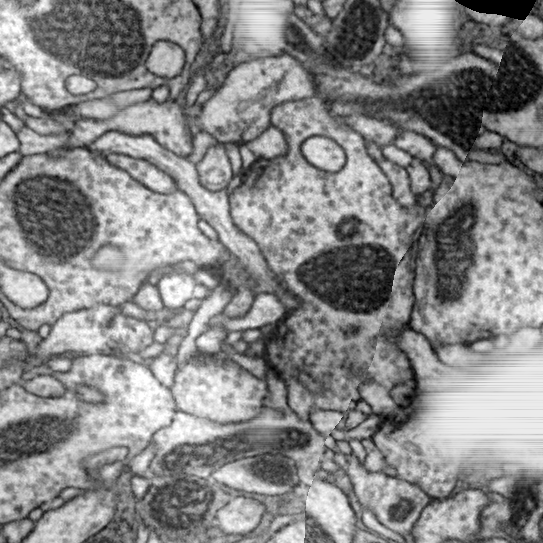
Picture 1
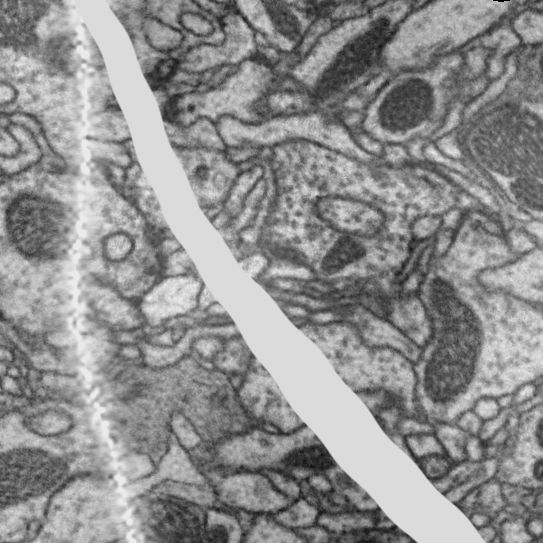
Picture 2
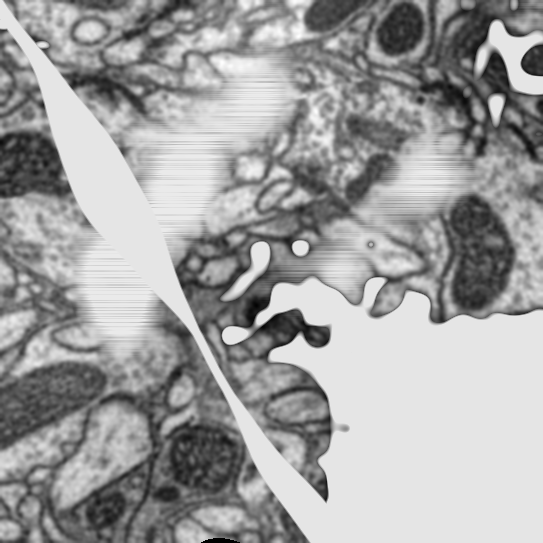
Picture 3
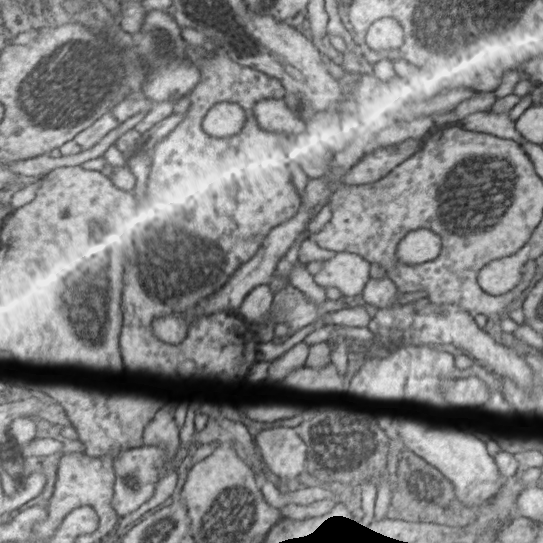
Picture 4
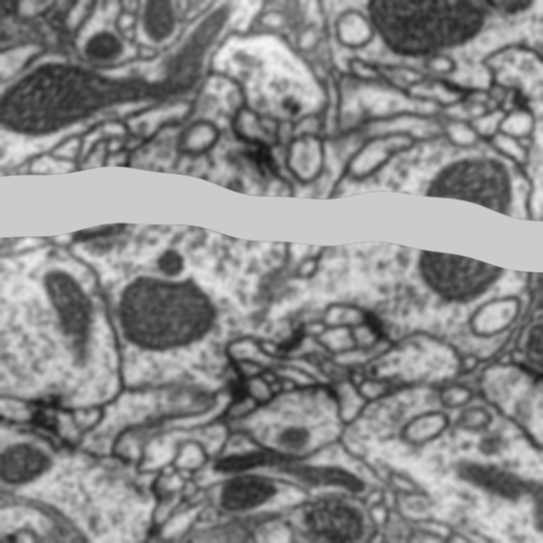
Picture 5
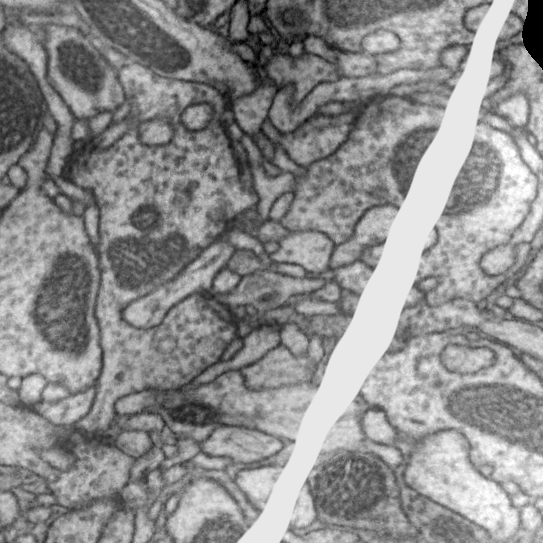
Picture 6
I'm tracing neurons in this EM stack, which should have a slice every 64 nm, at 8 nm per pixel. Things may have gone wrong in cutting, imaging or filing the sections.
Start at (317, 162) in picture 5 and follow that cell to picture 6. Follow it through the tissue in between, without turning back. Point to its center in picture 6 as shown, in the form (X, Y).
(249, 113)

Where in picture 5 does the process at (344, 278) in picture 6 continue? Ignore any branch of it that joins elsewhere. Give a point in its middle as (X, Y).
(366, 337)

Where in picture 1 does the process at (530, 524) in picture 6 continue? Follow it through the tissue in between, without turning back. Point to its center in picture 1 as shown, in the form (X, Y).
(15, 532)

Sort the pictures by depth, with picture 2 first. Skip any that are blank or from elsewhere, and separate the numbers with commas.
2, 3, 6, 4, 1, 5

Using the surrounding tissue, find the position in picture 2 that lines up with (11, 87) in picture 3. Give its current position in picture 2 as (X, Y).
(20, 157)

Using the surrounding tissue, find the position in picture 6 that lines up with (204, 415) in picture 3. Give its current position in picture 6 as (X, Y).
(347, 446)

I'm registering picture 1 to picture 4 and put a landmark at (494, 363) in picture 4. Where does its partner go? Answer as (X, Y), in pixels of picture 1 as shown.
(27, 363)

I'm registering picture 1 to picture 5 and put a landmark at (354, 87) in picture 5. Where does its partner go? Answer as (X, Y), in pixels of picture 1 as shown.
(163, 115)

